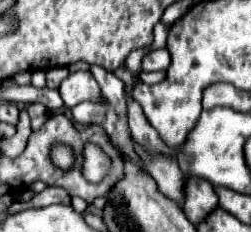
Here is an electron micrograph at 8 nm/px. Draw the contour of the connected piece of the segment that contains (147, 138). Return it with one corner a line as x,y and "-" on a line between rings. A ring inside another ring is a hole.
125,94
125,100
127,100
127,120
129,120
129,128
131,128
131,136
135,138
135,142
143,144
149,152
161,152
161,154
177,154
177,150
171,150
167,148
159,134
155,132
155,128
147,122
141,106
129,96

